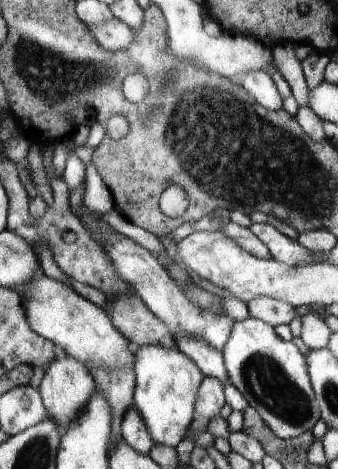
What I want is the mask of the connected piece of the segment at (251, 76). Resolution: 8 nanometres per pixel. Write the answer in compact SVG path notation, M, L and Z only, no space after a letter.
M249 71L238 82L249 91L257 104L268 111L275 111L283 107L283 99L279 95L277 86L271 75L265 71Z

